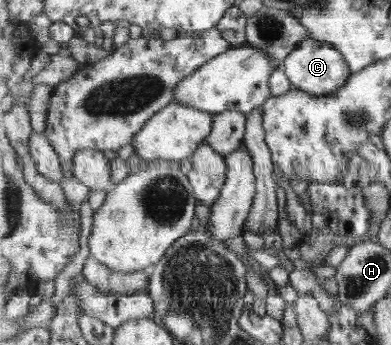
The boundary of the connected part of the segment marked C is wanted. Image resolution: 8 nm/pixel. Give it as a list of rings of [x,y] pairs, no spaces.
[[[308,37],[307,40],[299,43],[299,46],[292,52],[283,64],[285,74],[292,83],[292,87],[313,96],[327,96],[336,93],[345,86],[345,83],[351,77],[352,69],[349,68],[348,62],[345,61],[341,51],[331,47],[329,43],[322,43]]]

